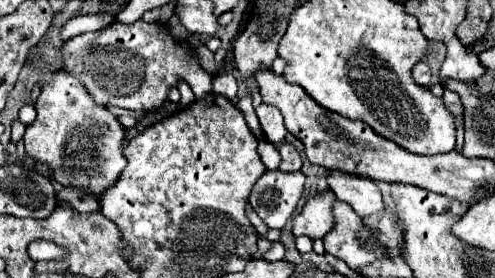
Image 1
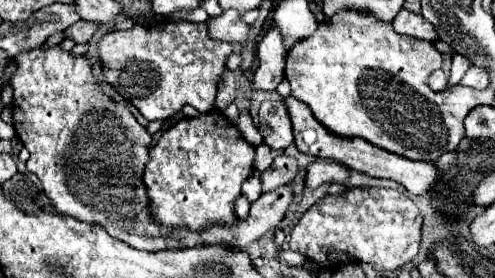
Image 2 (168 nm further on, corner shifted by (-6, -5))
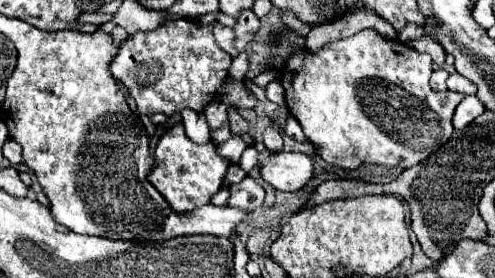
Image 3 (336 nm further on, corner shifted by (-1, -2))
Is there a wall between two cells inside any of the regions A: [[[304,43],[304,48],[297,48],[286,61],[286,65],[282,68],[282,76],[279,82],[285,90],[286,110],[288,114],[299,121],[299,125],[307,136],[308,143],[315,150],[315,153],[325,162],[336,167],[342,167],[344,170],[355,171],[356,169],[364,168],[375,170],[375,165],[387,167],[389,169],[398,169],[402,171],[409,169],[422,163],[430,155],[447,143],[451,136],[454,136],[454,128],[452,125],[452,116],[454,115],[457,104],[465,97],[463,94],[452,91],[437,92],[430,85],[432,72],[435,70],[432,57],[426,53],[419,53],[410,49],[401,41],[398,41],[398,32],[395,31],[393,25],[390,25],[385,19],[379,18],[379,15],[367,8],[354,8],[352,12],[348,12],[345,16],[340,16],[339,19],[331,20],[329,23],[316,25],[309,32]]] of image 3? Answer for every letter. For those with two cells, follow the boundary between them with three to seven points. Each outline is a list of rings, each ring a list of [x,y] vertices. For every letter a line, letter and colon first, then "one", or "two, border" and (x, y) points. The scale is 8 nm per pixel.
A: two, border (397, 40), (384, 38), (372, 28), (365, 28), (329, 42), (316, 51), (303, 48)

